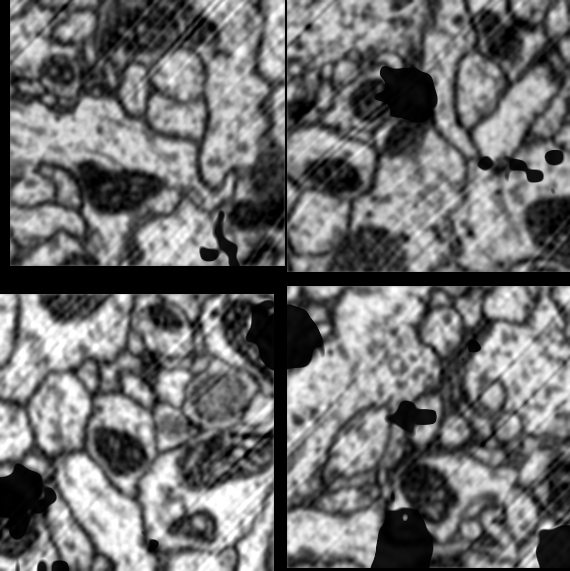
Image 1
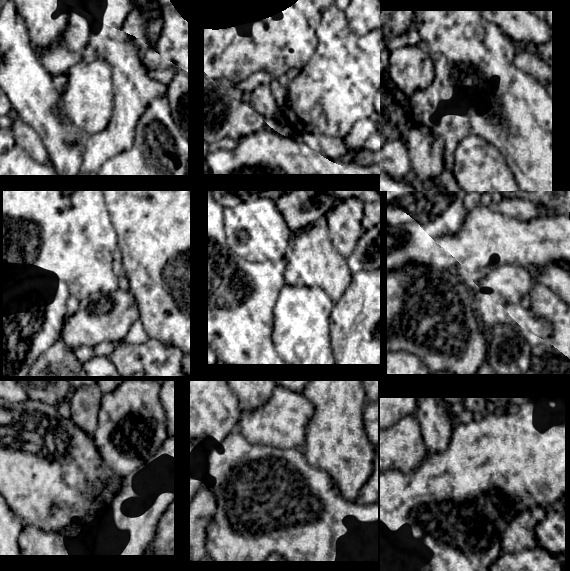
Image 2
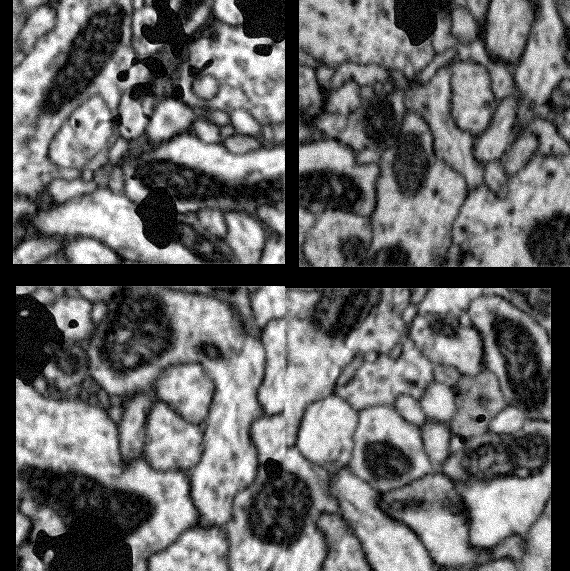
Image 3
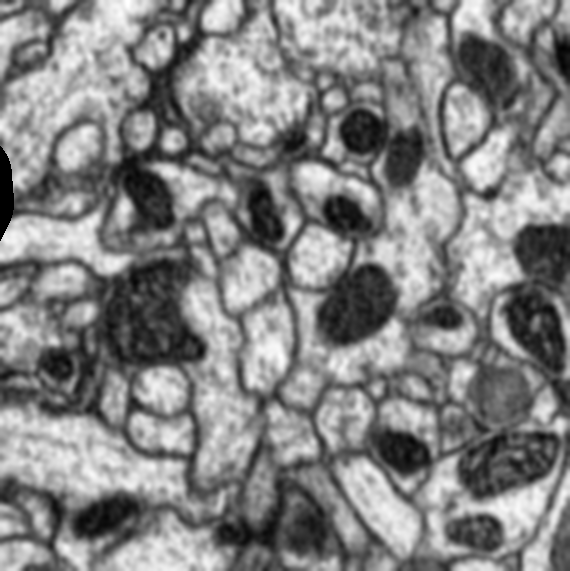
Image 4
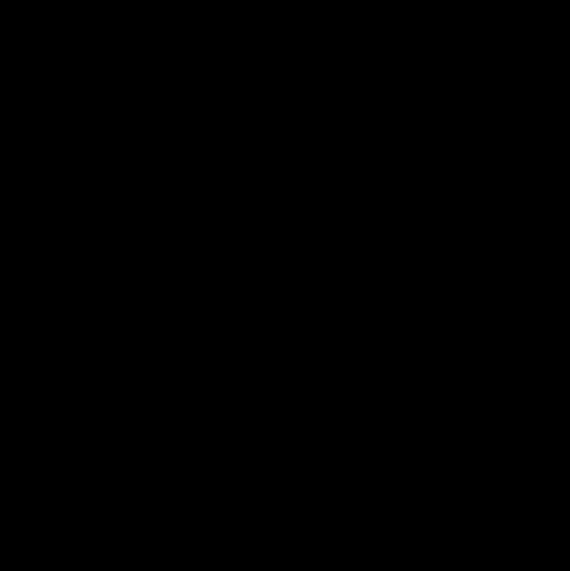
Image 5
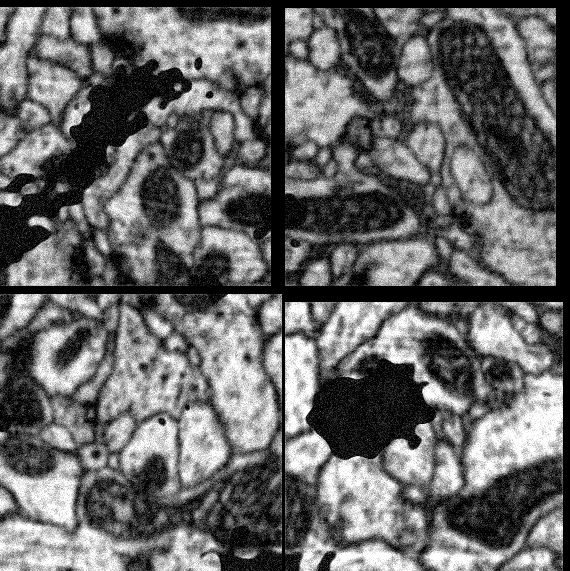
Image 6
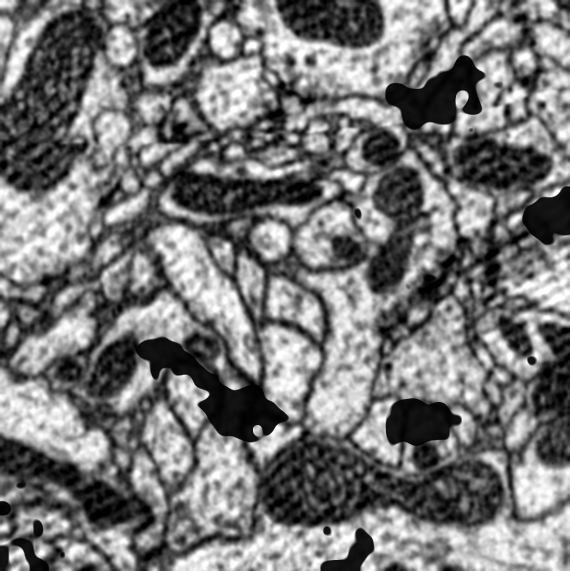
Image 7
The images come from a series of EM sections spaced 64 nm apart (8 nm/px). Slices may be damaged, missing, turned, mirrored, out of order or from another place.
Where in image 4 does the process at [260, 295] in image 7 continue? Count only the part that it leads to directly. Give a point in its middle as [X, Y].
[224, 234]

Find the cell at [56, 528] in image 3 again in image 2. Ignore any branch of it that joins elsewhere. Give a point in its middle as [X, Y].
[520, 536]

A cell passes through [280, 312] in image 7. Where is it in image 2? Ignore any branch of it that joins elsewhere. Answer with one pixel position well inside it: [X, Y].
[314, 263]

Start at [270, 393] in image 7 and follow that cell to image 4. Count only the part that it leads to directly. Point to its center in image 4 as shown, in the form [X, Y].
[269, 348]

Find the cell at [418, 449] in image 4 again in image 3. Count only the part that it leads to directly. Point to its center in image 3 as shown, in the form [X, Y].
[389, 454]

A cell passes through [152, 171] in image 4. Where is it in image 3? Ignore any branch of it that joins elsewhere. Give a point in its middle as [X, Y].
[185, 175]

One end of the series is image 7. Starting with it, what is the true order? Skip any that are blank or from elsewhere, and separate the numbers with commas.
7, 6, 3, 2, 1, 4

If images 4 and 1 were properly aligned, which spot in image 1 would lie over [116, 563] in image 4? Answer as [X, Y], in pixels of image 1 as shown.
[137, 239]

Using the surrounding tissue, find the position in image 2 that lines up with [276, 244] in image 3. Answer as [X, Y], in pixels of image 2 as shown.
[314, 238]

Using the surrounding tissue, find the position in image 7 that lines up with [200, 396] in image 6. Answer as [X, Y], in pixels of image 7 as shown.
[382, 387]

